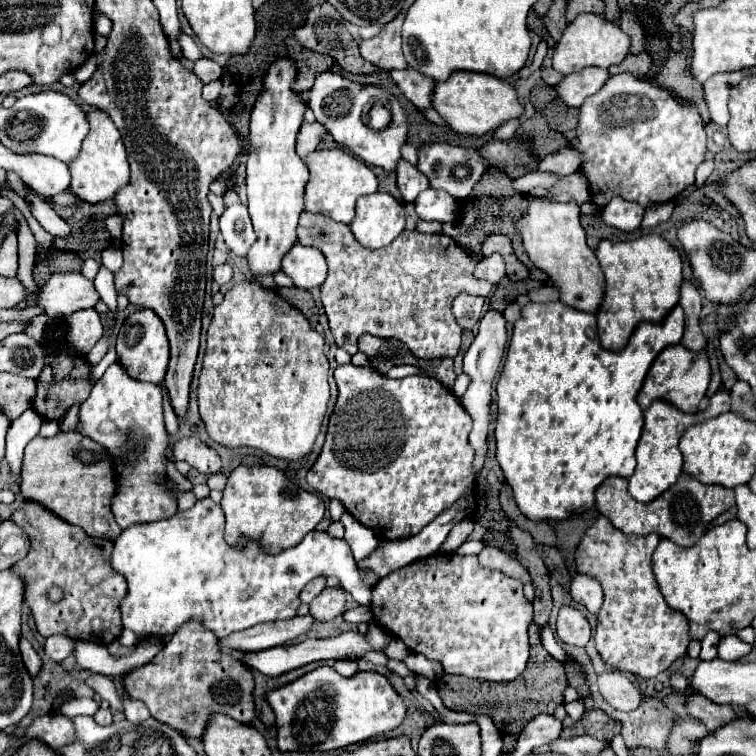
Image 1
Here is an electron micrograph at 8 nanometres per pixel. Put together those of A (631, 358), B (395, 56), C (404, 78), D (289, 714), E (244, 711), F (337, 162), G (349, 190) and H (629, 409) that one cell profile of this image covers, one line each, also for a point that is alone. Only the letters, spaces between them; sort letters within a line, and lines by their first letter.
A H
B
C
D
E
F G

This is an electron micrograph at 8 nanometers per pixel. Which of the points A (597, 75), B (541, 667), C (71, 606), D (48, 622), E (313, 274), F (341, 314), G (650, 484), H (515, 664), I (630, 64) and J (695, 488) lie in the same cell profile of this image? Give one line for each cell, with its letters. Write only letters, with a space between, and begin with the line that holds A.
A
B
C D
E
F
G
H
I
J

